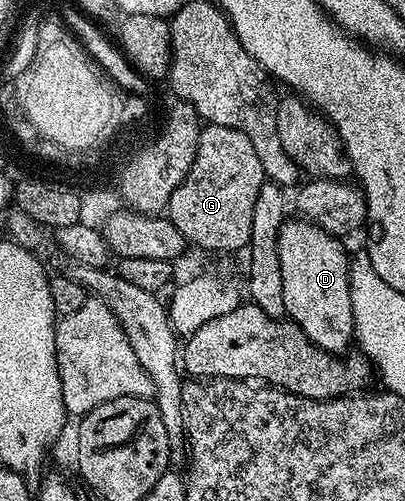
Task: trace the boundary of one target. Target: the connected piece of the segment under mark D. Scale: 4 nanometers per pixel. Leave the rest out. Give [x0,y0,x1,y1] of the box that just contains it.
[278,220,355,354]

